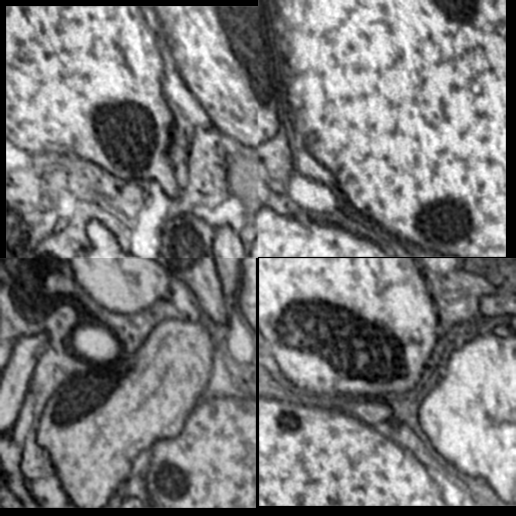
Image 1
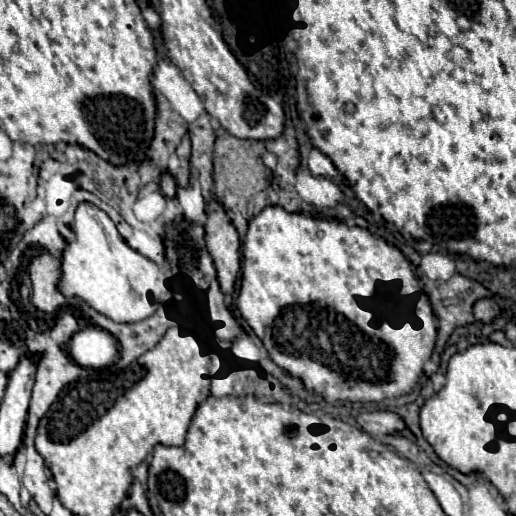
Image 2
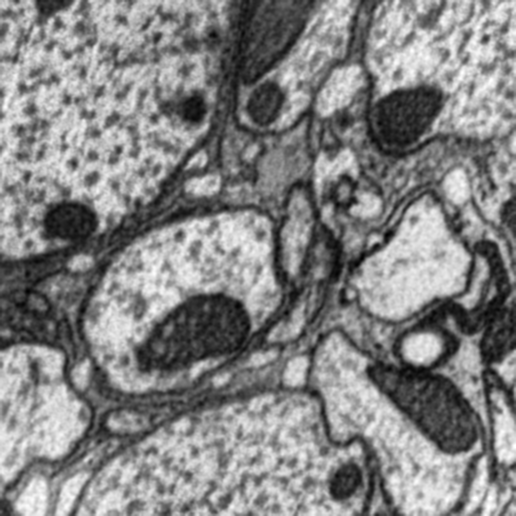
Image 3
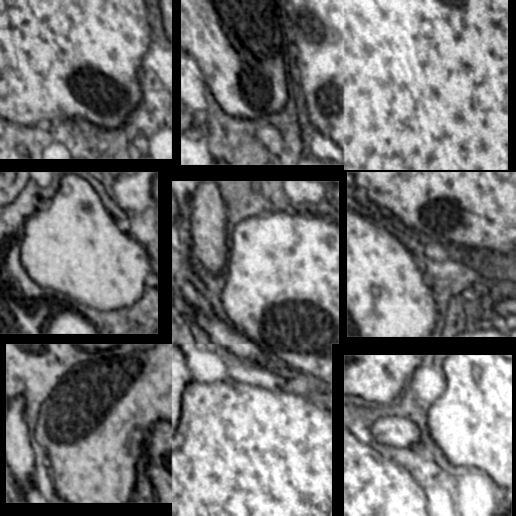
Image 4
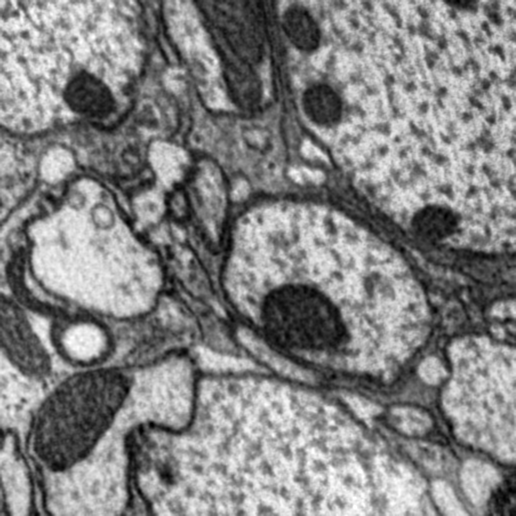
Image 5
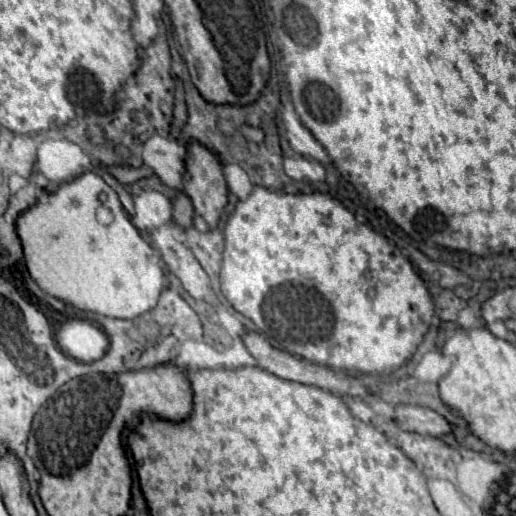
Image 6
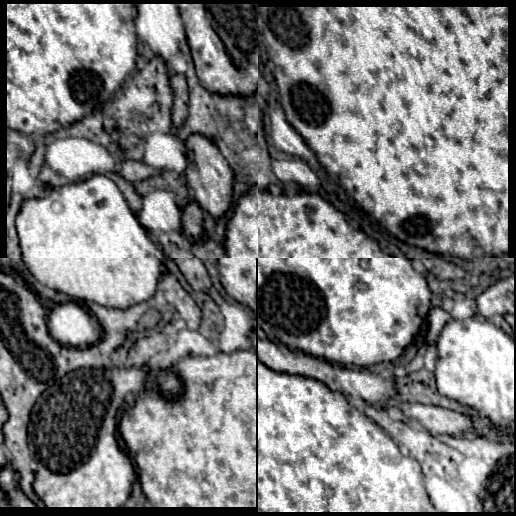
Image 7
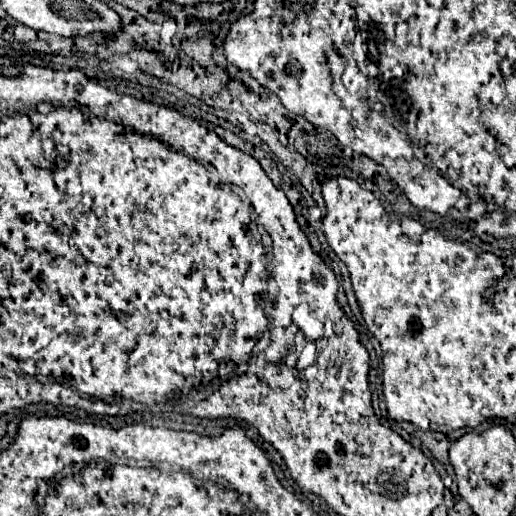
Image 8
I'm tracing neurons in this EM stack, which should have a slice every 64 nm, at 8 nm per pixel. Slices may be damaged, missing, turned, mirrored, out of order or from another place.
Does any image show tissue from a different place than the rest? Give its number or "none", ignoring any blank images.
8

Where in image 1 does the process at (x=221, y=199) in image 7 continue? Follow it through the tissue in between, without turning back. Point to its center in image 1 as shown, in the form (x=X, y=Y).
(x=230, y=250)

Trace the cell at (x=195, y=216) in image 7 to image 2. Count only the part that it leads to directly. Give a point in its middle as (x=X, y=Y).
(x=168, y=186)

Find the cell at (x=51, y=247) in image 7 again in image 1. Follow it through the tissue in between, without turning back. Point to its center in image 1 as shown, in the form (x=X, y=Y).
(x=124, y=282)

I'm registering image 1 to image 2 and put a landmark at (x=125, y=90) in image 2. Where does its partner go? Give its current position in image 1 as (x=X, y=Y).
(x=131, y=95)

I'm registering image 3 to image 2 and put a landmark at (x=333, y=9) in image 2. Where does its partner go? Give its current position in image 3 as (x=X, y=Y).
(x=182, y=9)

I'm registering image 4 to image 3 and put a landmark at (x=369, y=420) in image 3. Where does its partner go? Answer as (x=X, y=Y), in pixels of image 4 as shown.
(x=152, y=407)

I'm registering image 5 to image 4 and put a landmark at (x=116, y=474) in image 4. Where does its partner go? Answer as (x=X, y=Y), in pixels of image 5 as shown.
(x=110, y=487)

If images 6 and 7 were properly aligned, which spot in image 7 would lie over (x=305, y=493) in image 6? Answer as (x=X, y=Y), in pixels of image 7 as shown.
(x=302, y=489)

